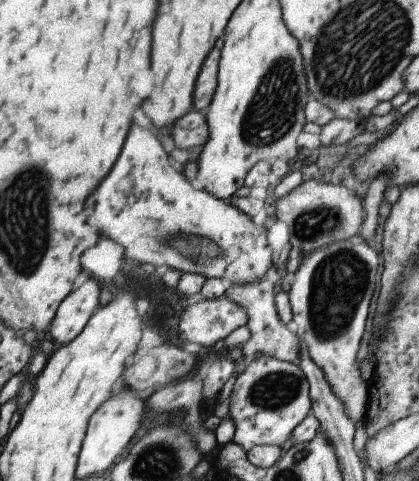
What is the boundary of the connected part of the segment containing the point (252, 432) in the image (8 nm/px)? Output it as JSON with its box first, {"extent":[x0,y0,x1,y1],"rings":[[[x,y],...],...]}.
{"extent":[229,355,312,452],"rings":[[[271,355],[258,356],[260,357],[253,359],[247,366],[240,366],[241,372],[237,375],[230,394],[229,412],[235,426],[233,440],[241,444],[247,452],[257,445],[281,446],[292,436],[295,427],[312,414],[310,382],[300,365]]]}

